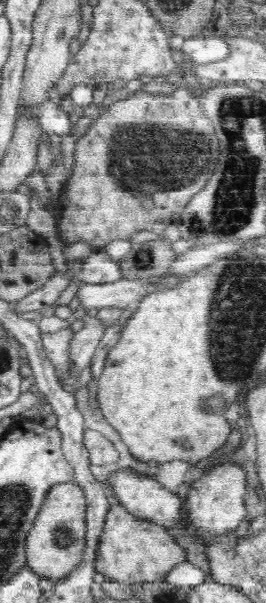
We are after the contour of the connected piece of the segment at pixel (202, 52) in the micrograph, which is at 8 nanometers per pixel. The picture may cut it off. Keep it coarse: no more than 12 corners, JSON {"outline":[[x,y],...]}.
{"outline":[[210,31],[185,39],[182,51],[193,64],[230,55],[227,37]]}

